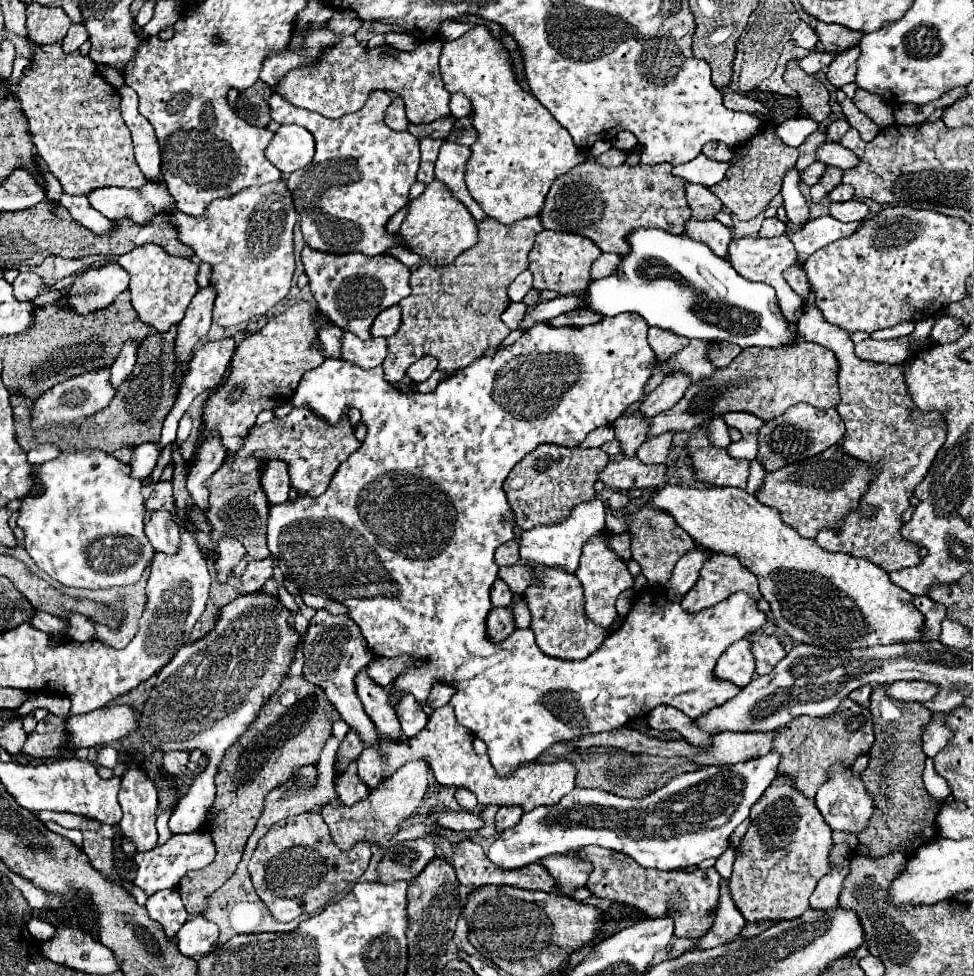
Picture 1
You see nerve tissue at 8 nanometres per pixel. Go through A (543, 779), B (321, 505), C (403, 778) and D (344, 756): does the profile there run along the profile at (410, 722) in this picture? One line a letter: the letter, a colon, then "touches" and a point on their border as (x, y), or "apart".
A: touches (422, 729)
B: touches (413, 697)
C: apart
D: apart

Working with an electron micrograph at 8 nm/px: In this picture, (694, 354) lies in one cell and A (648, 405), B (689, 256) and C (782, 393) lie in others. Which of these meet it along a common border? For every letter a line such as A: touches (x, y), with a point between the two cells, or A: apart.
A: touches (684, 374)
B: touches (701, 339)
C: touches (705, 378)

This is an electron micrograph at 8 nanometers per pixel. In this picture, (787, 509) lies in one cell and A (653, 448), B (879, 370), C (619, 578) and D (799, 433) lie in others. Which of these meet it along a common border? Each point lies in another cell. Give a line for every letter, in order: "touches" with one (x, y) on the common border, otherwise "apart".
A: apart
B: touches (860, 495)
C: apart
D: touches (803, 459)

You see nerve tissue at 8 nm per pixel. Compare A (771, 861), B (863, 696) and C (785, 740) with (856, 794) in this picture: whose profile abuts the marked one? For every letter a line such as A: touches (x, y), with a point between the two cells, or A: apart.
A: touches (822, 815)
B: apart
C: touches (828, 776)

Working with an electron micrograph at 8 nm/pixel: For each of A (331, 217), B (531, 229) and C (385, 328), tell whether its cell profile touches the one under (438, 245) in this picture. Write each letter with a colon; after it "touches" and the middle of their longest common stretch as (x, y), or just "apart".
A: touches (402, 239)
B: touches (461, 252)
C: apart

